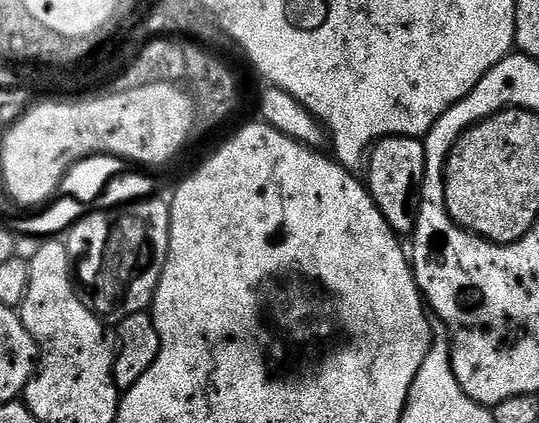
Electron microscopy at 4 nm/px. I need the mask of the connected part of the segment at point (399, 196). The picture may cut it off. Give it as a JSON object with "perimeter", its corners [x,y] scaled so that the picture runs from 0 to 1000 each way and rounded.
{"perimeter":[[[718,322],[701,333],[685,362],[677,433],[686,444],[688,463],[707,496],[714,525],[722,525],[722,534],[742,560],[761,560],[774,534],[777,478],[790,409],[788,345],[783,329],[768,322]]]}

